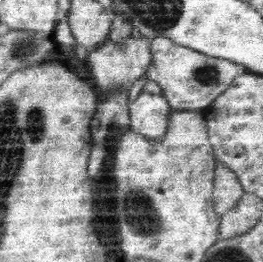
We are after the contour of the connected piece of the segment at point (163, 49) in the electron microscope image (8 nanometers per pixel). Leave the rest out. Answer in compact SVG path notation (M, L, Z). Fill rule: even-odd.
M157 36L151 41L150 47L153 63L148 67L146 77L161 86L162 94L172 110L201 111L211 105L237 76L246 73L245 67L240 64L209 57L190 47L183 47L168 36Z

